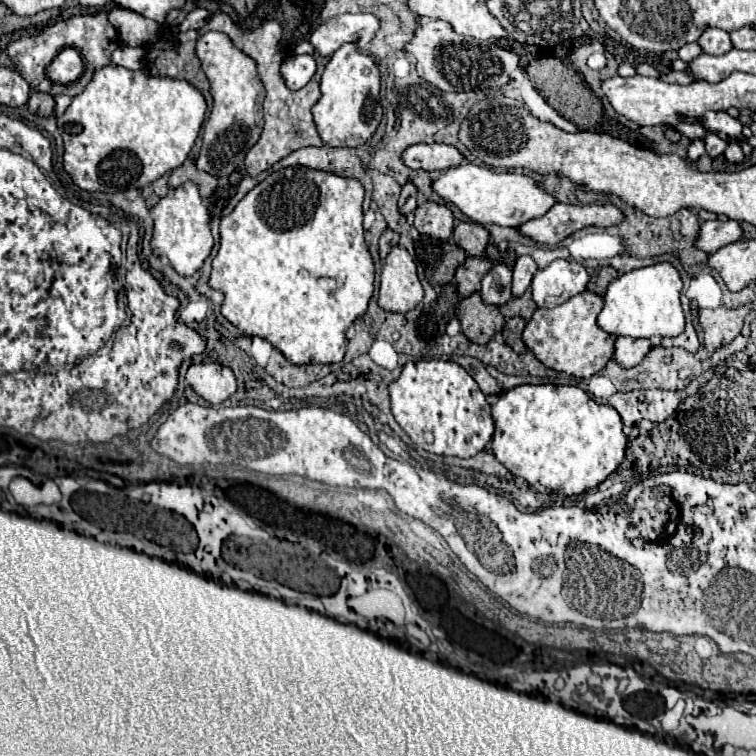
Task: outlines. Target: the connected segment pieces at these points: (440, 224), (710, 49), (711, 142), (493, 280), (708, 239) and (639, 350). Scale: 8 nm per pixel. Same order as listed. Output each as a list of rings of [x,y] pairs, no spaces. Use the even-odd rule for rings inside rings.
[[[426,201],[414,211],[414,227],[422,235],[430,235],[438,241],[448,241],[454,229],[454,217],[446,205]]]
[[[706,29],[700,35],[698,45],[708,55],[724,55],[724,53],[728,53],[732,49],[730,35],[726,31],[722,31],[722,29]]]
[[[708,133],[708,135],[704,137],[704,145],[706,145],[706,153],[708,153],[712,159],[716,159],[718,155],[722,155],[724,149],[728,147],[728,143],[726,143],[724,139],[720,139],[718,135],[714,135],[714,133]]]
[[[500,263],[496,267],[492,267],[486,277],[482,279],[482,289],[480,289],[480,297],[484,303],[488,305],[502,305],[506,301],[512,299],[512,271]]]
[[[706,221],[702,223],[694,247],[704,253],[714,253],[724,245],[730,245],[742,237],[738,221]]]
[[[618,337],[614,343],[614,361],[620,367],[636,367],[646,353],[650,351],[648,339],[630,339],[630,337]]]

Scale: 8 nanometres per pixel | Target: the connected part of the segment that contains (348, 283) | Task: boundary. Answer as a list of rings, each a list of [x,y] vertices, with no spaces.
[[[306,167],[268,175],[220,223],[220,249],[208,285],[224,293],[222,315],[246,337],[262,337],[290,363],[340,363],[348,327],[366,313],[374,291],[374,263],[362,229],[364,189],[356,179]]]

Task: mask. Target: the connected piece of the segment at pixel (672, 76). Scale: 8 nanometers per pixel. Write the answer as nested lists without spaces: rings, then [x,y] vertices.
[[[682,71],[664,73],[664,75],[660,75],[660,79],[666,81],[666,83],[678,83],[678,85],[686,85],[686,83],[692,83],[692,81],[694,81],[690,75],[686,75],[686,73],[682,73]]]

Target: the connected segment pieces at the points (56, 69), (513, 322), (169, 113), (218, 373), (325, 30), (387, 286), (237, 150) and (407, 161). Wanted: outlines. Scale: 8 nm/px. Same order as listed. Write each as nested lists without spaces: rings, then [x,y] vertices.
[[[74,47],[62,49],[46,69],[48,77],[60,85],[68,85],[68,83],[78,81],[82,71],[84,71],[84,59],[82,59],[80,51]]]
[[[514,317],[514,319],[508,319],[504,329],[502,329],[502,335],[504,335],[504,341],[506,345],[510,345],[516,353],[526,353],[526,345],[522,343],[522,331],[524,331],[524,325],[526,321],[522,317]]]
[[[108,65],[94,73],[94,79],[72,99],[66,113],[58,119],[58,129],[64,139],[64,171],[80,189],[92,193],[118,193],[130,187],[142,189],[186,161],[204,117],[206,101],[190,83],[152,77],[146,69],[128,71],[120,65]]]
[[[192,363],[184,371],[184,379],[196,395],[212,405],[220,405],[236,393],[236,377],[232,369],[220,363]]]
[[[344,13],[320,23],[308,37],[314,51],[322,57],[332,55],[342,43],[356,43],[358,51],[366,51],[380,21],[370,13]]]
[[[392,247],[382,265],[382,281],[378,305],[390,313],[408,313],[424,297],[424,289],[416,275],[416,265],[406,249]]]
[[[208,31],[206,35],[198,37],[196,57],[200,59],[200,67],[210,81],[210,93],[214,99],[210,117],[204,125],[196,167],[198,171],[222,179],[242,167],[246,151],[258,141],[258,135],[262,133],[264,87],[258,79],[254,61],[248,55],[242,55],[242,51],[238,51],[230,39],[218,31]]]
[[[418,143],[402,153],[402,163],[406,167],[422,171],[446,171],[460,165],[462,159],[464,157],[456,147],[444,143]]]

